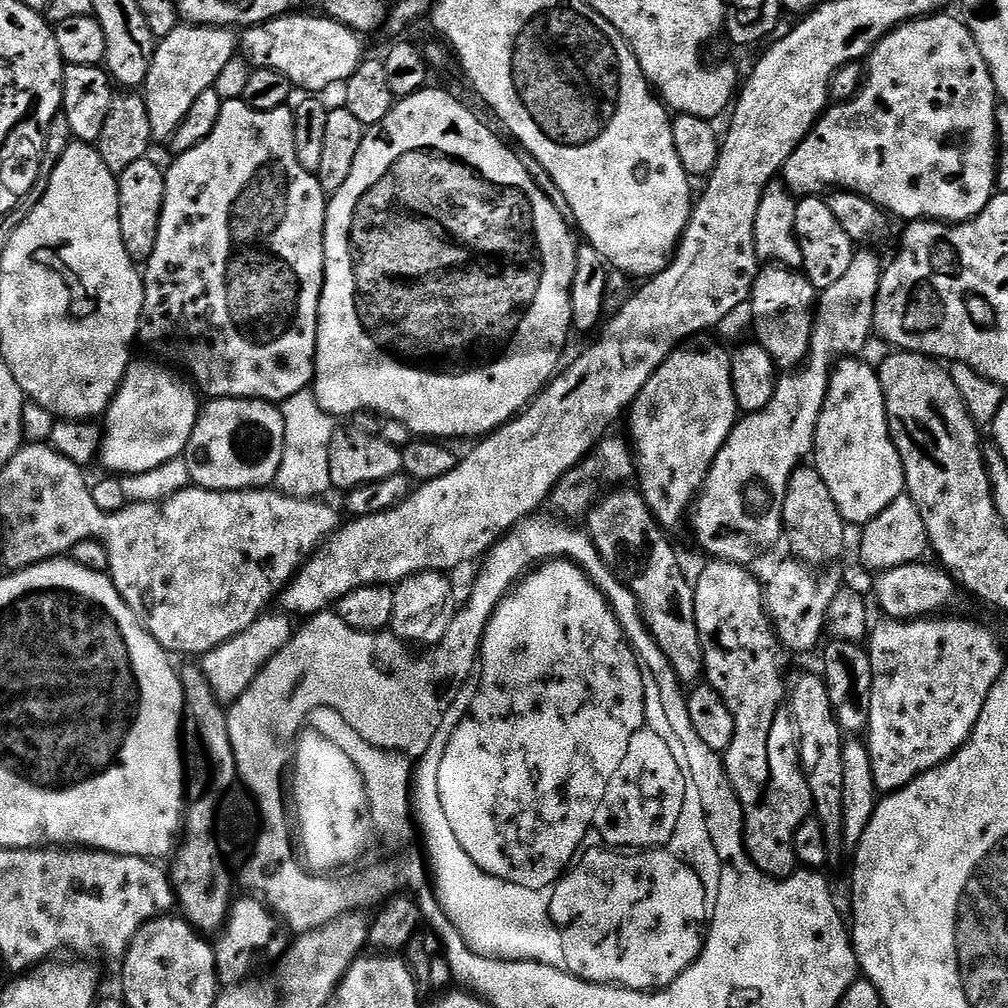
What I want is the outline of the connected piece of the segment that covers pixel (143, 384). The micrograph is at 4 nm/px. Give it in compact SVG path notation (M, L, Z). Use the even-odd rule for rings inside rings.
M138 360L129 363L124 381L102 420L104 440L98 460L112 474L142 474L142 470L154 470L162 462L181 459L200 416L201 397L183 375L175 376L170 369L163 368L168 367L163 363Z

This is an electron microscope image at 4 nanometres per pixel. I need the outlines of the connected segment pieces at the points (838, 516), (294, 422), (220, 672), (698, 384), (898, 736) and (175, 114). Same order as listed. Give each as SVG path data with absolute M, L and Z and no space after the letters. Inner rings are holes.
M801 466L790 474L790 482L786 486L784 499L784 531L783 539L792 547L791 555L803 560L809 566L832 566L844 552L844 531L846 525L838 506L834 506L834 497L826 482L822 482L822 474L818 474L815 466Z
M305 390L286 398L279 405L282 418L286 422L286 450L282 450L282 466L278 466L275 487L288 496L297 496L303 500L323 497L324 491L332 488L330 478L330 446L332 438L336 435L338 428L334 426L333 416L318 402L315 391Z
M272 610L259 616L242 634L222 642L222 646L214 646L214 650L205 652L198 667L204 671L216 703L230 706L238 698L242 698L242 694L246 694L266 662L270 662L270 658L274 658L274 654L278 654L292 640L293 631L293 617L283 611Z
M708 338L685 343L669 354L666 362L658 366L650 382L642 386L638 398L626 416L626 421L628 420L629 426L632 427L630 440L634 445L638 481L640 480L638 491L650 506L654 518L665 530L672 530L675 524L680 524L683 520L685 523L718 450L722 450L738 419L729 349L704 339Z
M952 614L915 620L884 618L877 628L875 625L871 629L867 637L866 647L872 667L872 693L866 743L870 766L874 766L877 793L897 792L918 779L922 773L949 760L968 741L968 735L982 714L982 706L994 682L1005 671L1000 640L986 625L948 615Z
M184 22L170 34L159 37L156 53L150 62L150 74L142 89L146 114L150 114L153 141L171 141L182 118L190 114L194 98L215 88L219 72L237 55L238 36L234 33L232 28Z

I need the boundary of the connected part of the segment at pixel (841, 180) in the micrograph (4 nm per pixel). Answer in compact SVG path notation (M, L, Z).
M947 11L938 12L930 16L920 16L917 20L908 20L899 24L893 32L887 32L884 37L873 46L866 57L866 71L864 84L860 92L852 100L836 102L817 120L810 134L790 154L784 163L782 179L789 190L797 197L815 196L827 193L829 190L844 189L856 192L858 195L870 199L877 207L893 217L901 216L904 222L914 220L938 220L945 224L961 224L964 220L973 220L997 195L996 186L996 109L998 101L994 82L990 82L990 70L986 70L986 61L978 50L978 42L974 42L974 34L970 34L967 24L959 15L948 16Z

